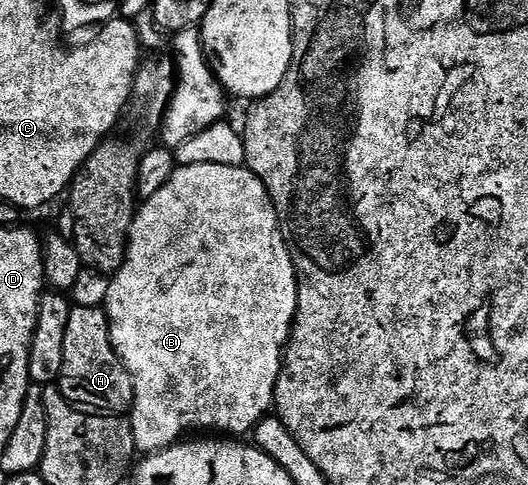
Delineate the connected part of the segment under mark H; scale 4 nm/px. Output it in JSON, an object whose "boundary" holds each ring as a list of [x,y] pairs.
{"boundary":[[[68,336],[64,347],[63,370],[59,373],[57,388],[72,405],[104,415],[130,414],[135,402],[133,379],[106,336]]]}

